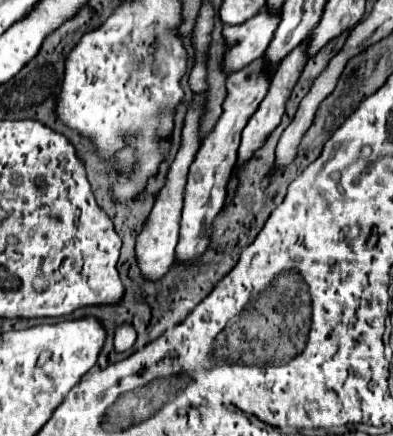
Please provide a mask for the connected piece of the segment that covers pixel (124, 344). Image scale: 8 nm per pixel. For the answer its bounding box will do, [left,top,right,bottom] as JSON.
[114,324,136,353]

